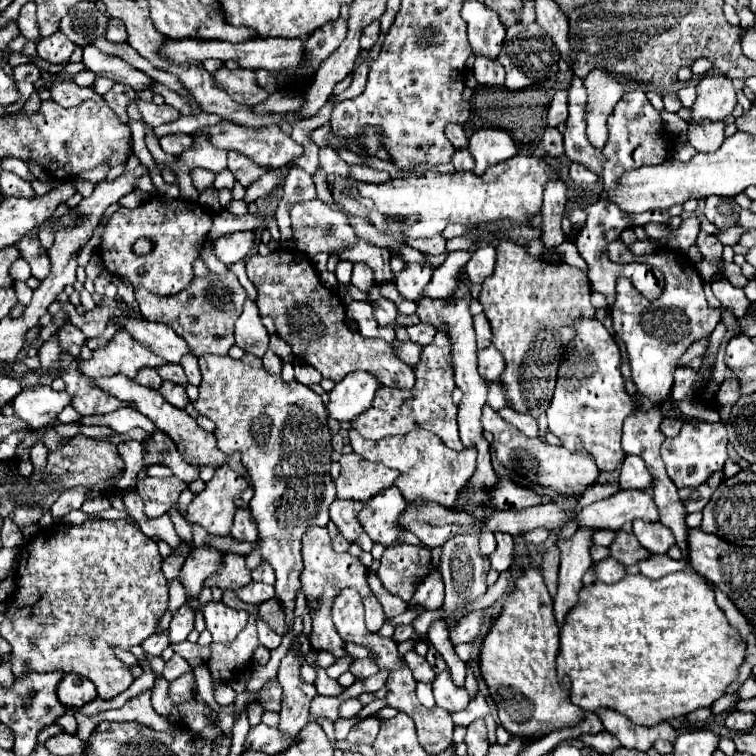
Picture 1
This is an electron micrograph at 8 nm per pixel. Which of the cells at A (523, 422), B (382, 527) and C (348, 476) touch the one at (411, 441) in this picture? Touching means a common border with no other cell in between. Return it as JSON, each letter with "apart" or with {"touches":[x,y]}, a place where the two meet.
{"A":"apart","B":{"touches":[401,493]},"C":{"touches":[381,463]}}

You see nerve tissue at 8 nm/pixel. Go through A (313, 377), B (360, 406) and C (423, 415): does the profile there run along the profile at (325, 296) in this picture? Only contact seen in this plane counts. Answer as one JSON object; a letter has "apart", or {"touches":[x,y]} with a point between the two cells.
{"A":{"touches":[310,365]},"B":{"touches":[363,371]},"C":{"touches":[402,389]}}

